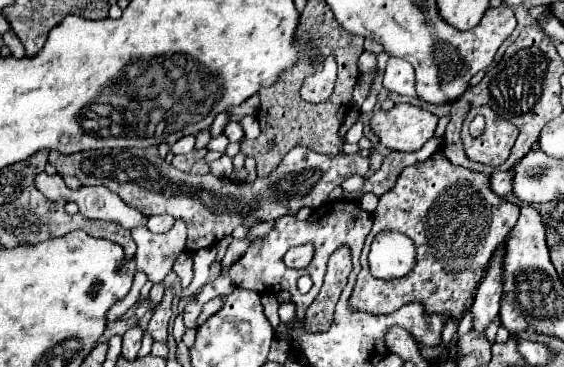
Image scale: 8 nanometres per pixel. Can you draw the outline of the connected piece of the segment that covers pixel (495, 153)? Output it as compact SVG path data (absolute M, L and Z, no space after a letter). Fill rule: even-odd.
M474 107L470 111L470 115L464 119L464 125L462 125L462 133L460 133L460 139L466 147L466 155L474 161L482 161L486 165L500 165L506 161L514 141L518 137L518 129L500 119L490 107ZM482 113L486 117L486 127L484 127L484 133L480 137L472 137L468 133L468 125L472 121L474 115Z

